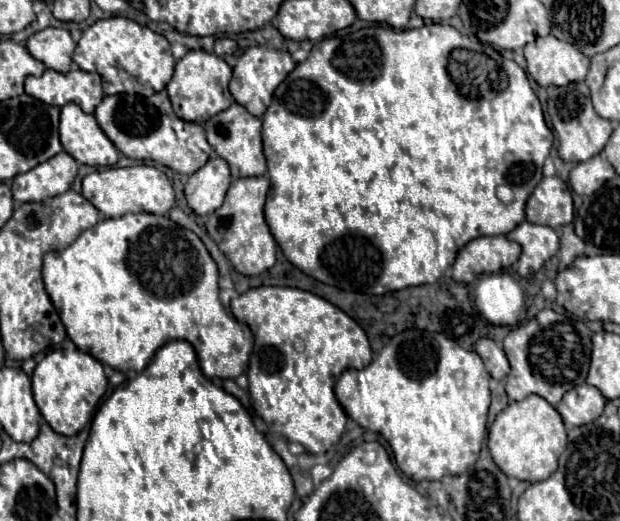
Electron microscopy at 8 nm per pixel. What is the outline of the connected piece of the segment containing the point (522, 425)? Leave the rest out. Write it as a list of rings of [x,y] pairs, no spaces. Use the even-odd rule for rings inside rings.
[[[531,394],[521,402],[509,402],[509,406],[497,414],[489,428],[487,446],[495,464],[507,476],[539,482],[557,470],[557,460],[567,448],[567,432],[561,414],[545,398]]]

